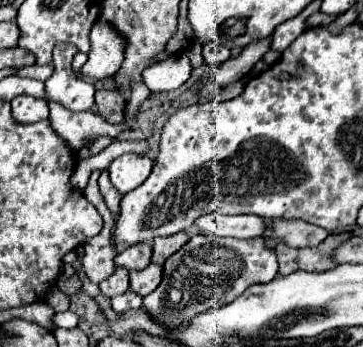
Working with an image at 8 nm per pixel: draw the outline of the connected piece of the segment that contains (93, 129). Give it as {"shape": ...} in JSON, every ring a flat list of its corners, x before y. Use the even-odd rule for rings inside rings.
{"shape":[[49,100,48,106,52,128,70,144,74,153,82,149,86,141,94,135,118,138,122,132,131,129,124,123,123,126,106,124,102,118,98,118,98,114,92,114,92,112,72,112],[68,132,74,132,74,134,68,134]]}

